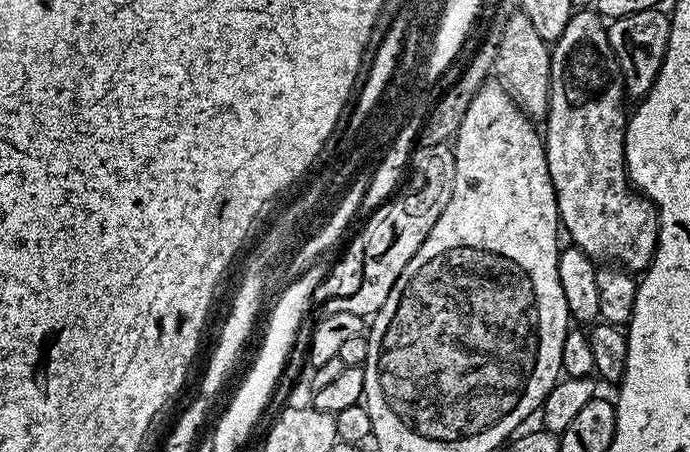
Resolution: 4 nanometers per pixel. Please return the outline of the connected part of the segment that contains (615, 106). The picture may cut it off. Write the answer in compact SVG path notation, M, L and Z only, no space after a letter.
M595 10L573 11L566 30L562 30L550 51L549 106L542 124L542 139L563 231L593 262L611 262L633 274L643 273L656 256L660 218L655 206L630 187L624 166L626 89L620 64L610 46L608 24Z

